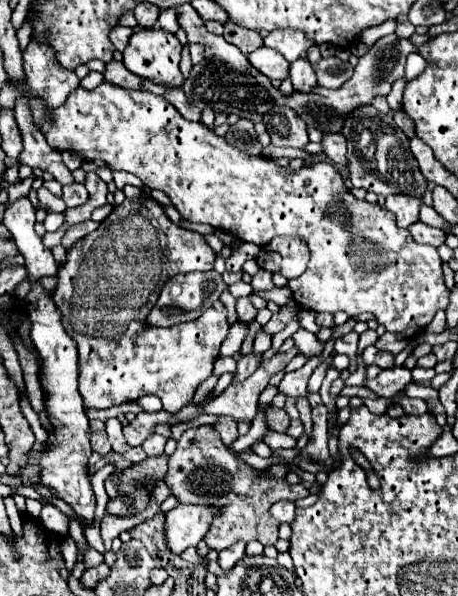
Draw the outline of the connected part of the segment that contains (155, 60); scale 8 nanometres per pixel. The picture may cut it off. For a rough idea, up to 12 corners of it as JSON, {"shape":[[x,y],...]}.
{"shape":[[163,29],[133,33],[123,51],[131,73],[181,87],[181,43]]}

